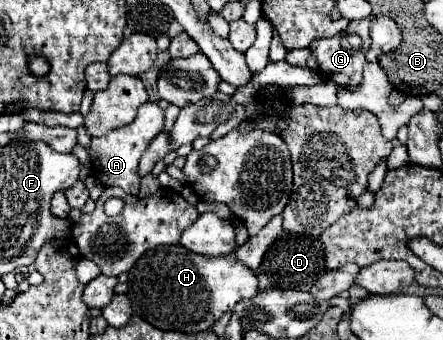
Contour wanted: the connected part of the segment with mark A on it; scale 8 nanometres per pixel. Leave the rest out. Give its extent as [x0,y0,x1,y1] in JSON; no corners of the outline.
[89,102,163,194]

